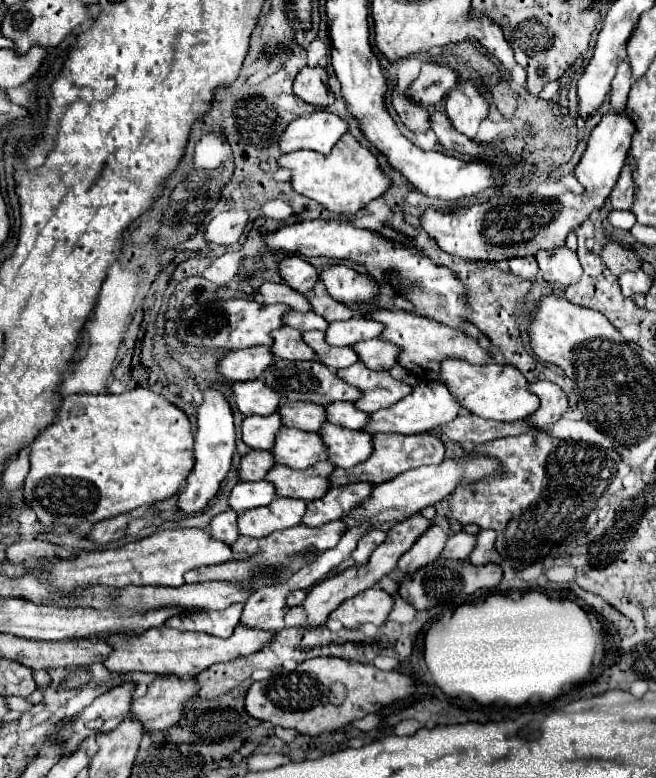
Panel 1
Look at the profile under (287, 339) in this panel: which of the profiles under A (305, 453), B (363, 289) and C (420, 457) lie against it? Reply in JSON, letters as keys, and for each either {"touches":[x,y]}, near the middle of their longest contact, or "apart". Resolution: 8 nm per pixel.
{"A":"apart","B":"apart","C":"apart"}

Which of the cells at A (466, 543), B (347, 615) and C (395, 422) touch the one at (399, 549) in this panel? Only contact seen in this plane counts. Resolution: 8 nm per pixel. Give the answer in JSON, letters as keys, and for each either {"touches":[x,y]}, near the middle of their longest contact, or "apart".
{"A":"apart","B":{"touches":[351,597]},"C":"apart"}

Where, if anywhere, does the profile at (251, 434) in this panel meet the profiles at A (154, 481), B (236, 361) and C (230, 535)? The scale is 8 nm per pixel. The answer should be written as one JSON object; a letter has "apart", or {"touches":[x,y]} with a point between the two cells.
{"A":"apart","B":"apart","C":"apart"}

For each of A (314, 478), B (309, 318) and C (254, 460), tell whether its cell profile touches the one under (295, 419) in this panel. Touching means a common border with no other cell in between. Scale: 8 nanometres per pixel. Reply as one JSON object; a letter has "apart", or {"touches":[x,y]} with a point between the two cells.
{"A":"apart","B":"apart","C":"apart"}

